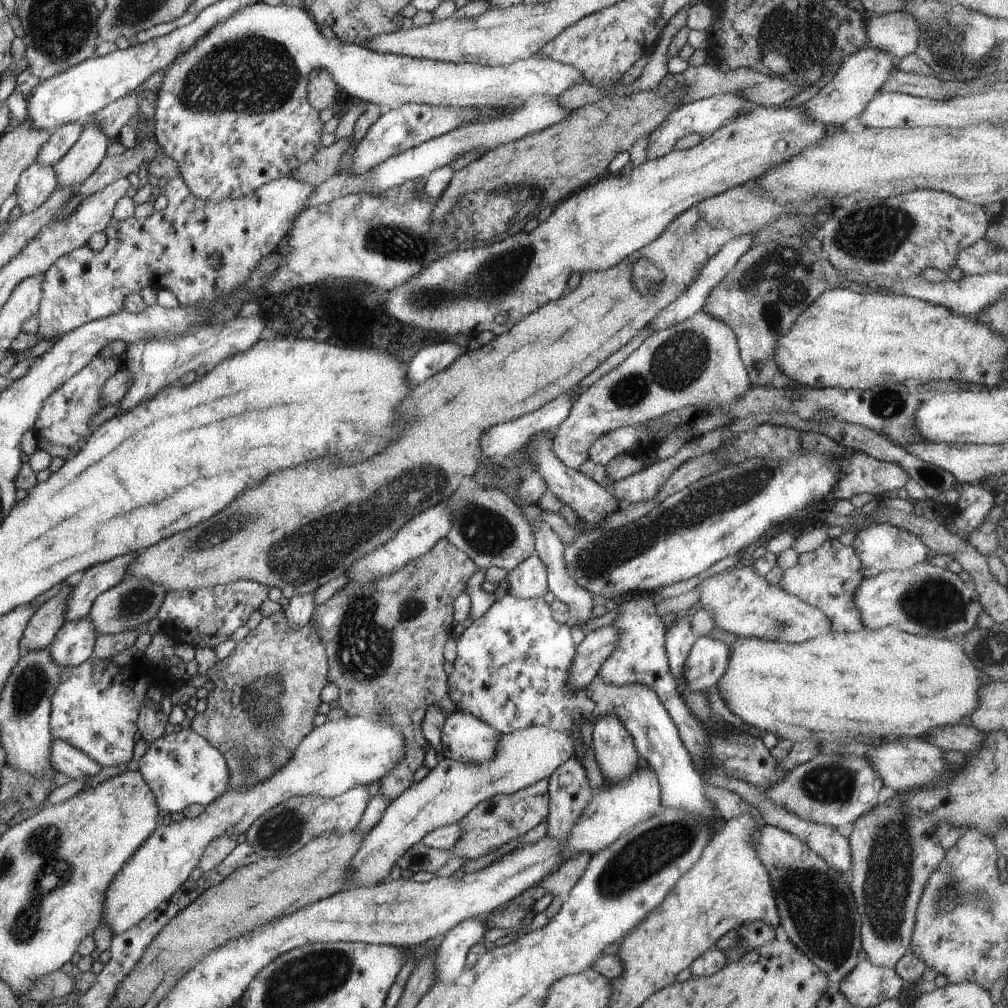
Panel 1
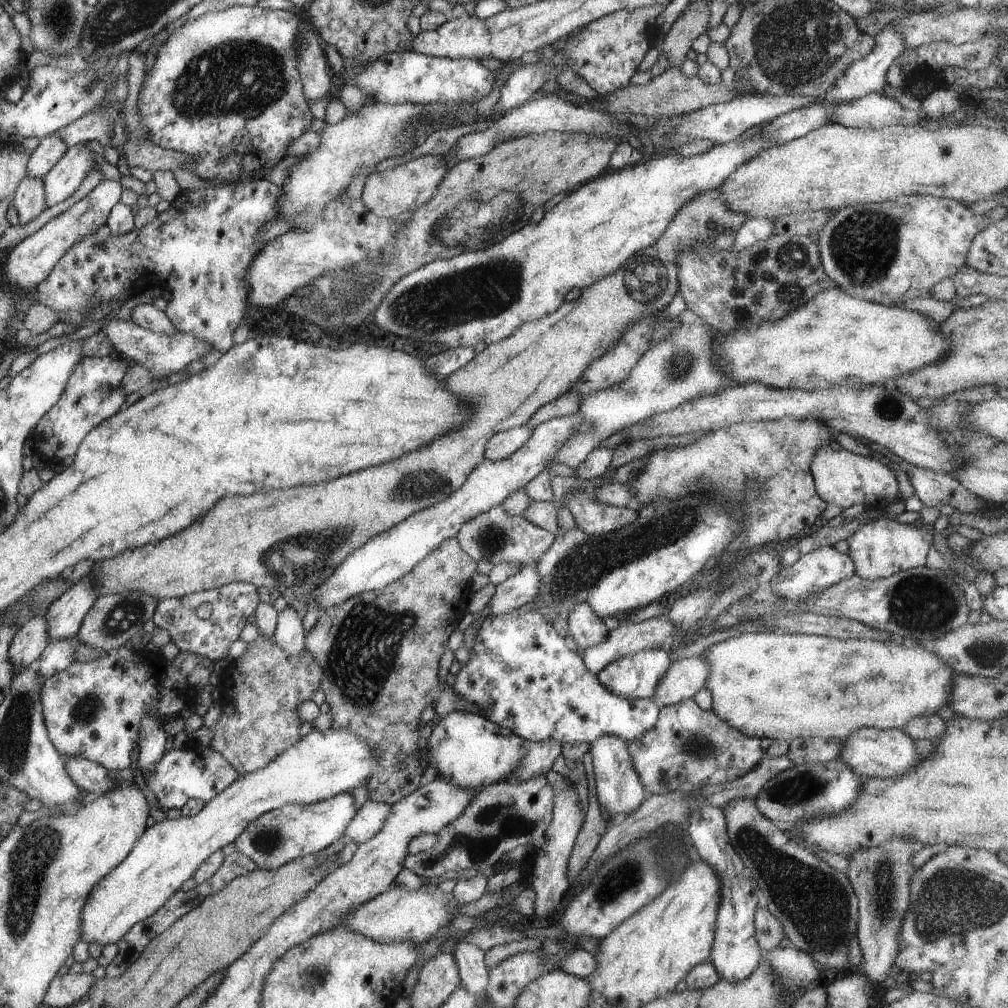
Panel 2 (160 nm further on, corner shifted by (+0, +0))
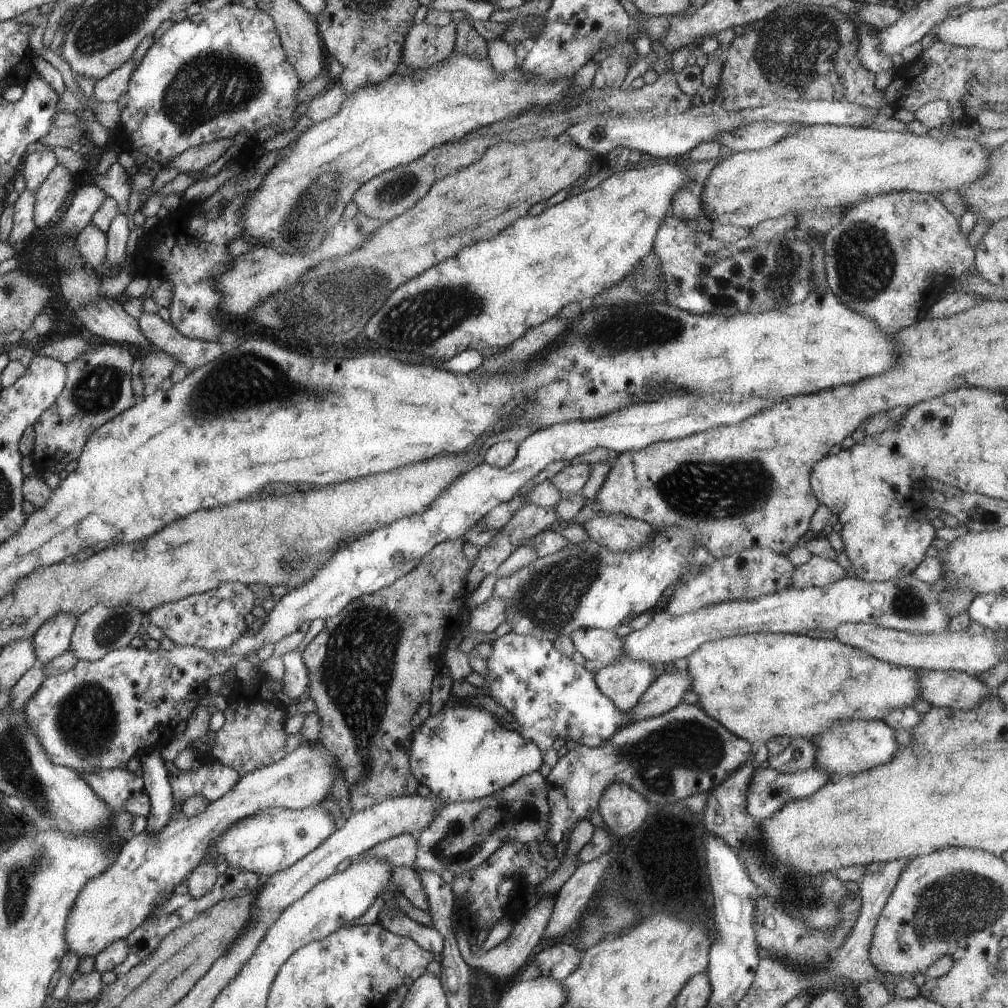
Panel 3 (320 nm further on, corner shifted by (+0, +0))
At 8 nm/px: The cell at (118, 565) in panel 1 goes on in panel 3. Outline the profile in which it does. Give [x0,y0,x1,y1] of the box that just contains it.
[31,613,77,663]

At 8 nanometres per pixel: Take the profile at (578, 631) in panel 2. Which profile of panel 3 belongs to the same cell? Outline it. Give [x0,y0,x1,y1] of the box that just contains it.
[570,629,625,667]

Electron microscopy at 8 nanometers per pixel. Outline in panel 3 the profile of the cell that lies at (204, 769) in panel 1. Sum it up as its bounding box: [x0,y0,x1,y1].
[169,761,240,802]

